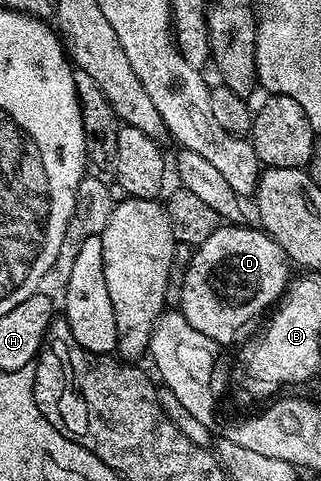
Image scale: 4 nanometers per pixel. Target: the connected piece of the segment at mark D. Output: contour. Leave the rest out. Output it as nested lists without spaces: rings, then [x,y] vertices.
[[[226,223],[218,226],[215,234],[207,238],[207,242],[196,245],[183,282],[179,310],[187,318],[187,322],[191,322],[195,330],[199,330],[199,334],[207,334],[207,338],[211,338],[218,346],[235,343],[240,338],[241,331],[252,320],[260,321],[285,295],[291,280],[291,261],[279,242],[272,240],[260,227],[245,227],[240,223]]]

